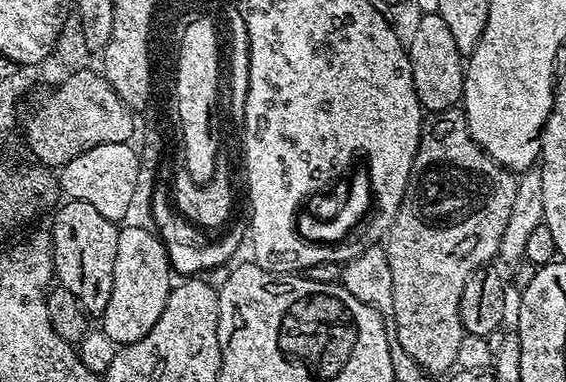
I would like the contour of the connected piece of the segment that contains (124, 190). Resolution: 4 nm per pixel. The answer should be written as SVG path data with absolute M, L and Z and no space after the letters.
M100 144L63 165L59 172L59 188L68 199L87 202L87 206L95 206L103 218L121 222L127 214L140 168L140 159L133 145Z

